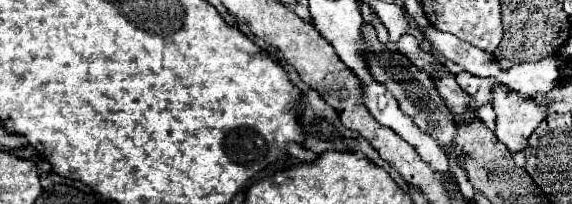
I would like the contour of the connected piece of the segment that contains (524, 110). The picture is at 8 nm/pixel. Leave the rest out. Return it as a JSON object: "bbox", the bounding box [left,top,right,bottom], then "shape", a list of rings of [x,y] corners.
{"bbox":[493,86,551,152],"shape":[[[493,86],[493,110],[497,114],[495,136],[509,152],[525,150],[529,136],[547,116],[549,102],[551,100],[539,104],[535,98],[523,98],[507,86]]]}

